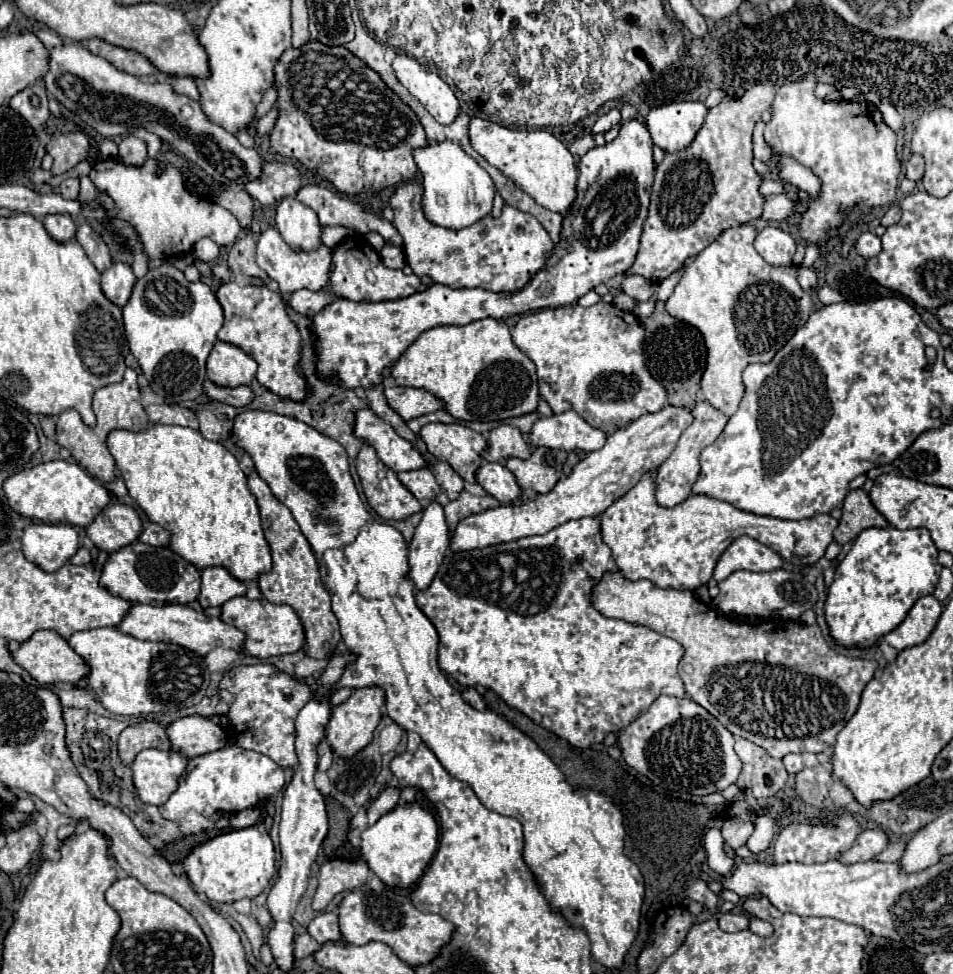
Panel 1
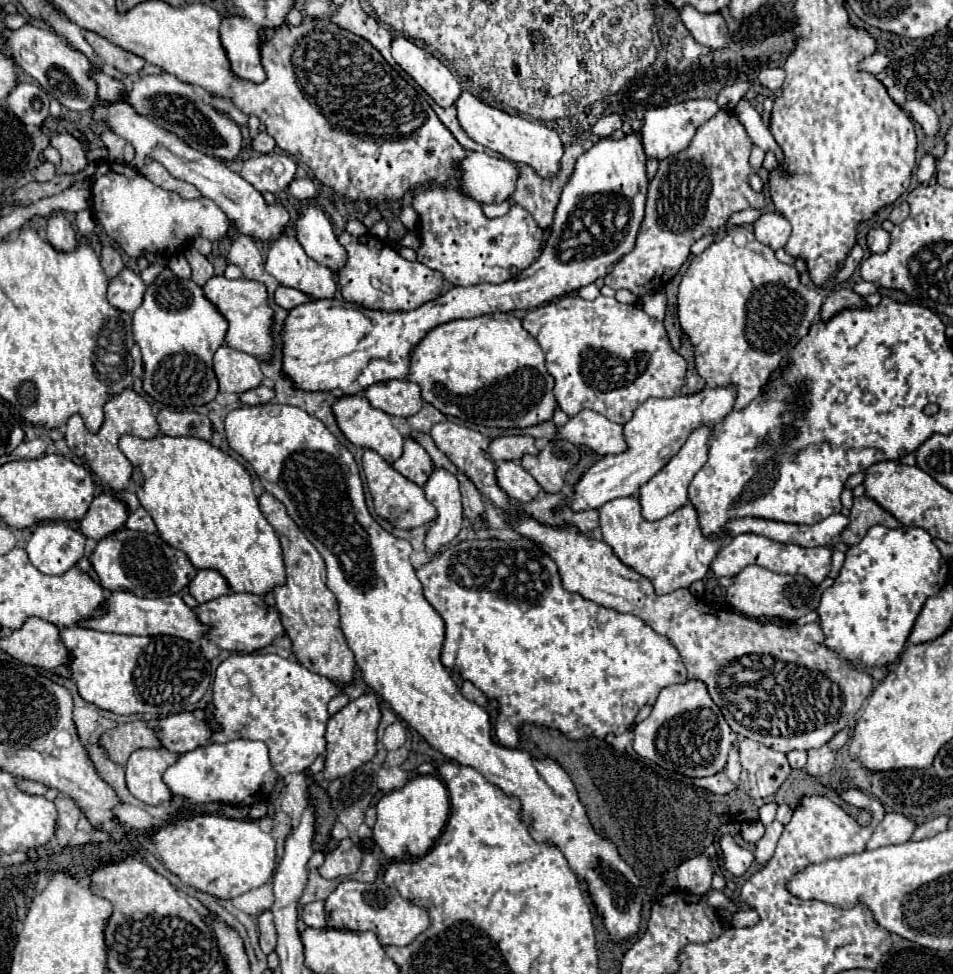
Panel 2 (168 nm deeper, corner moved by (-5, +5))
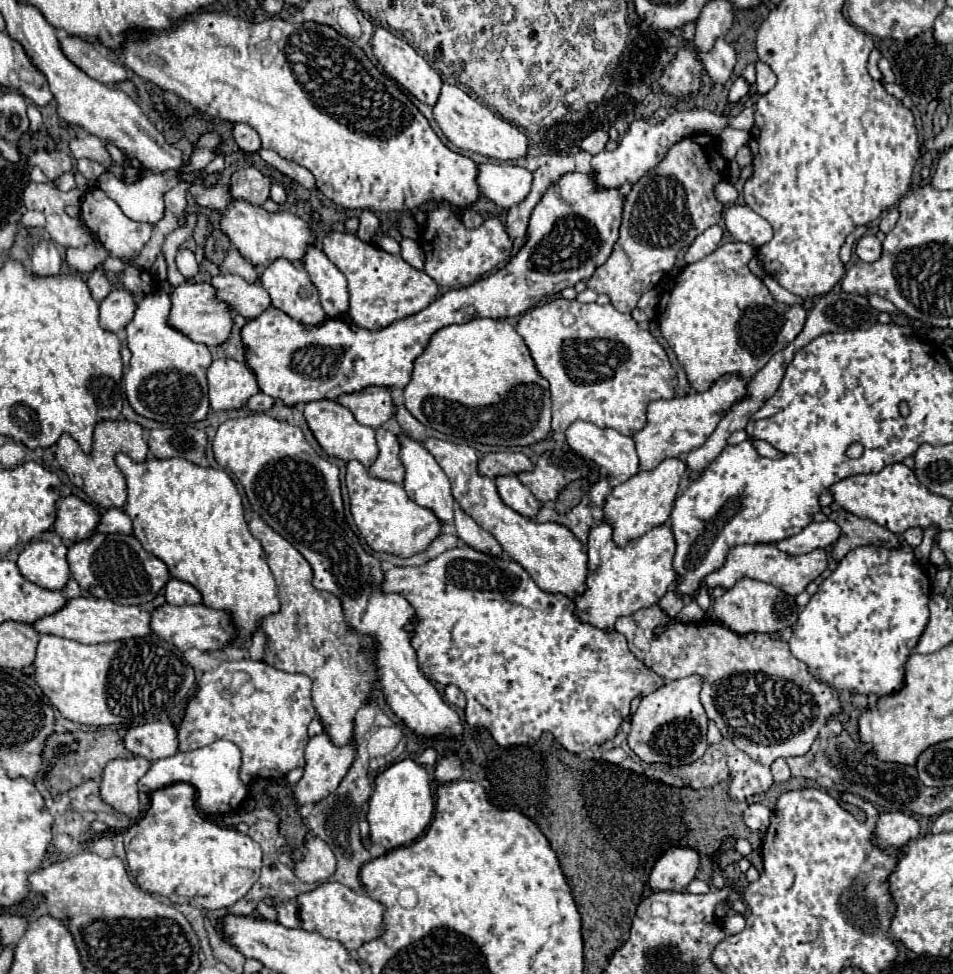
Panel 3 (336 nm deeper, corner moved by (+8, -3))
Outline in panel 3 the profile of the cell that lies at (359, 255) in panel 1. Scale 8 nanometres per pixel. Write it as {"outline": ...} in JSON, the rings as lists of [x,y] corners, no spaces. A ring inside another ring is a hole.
{"outline":[[[330,231],[322,241],[322,251],[326,257],[344,273],[350,289],[350,319],[364,329],[378,331],[388,327],[396,319],[404,319],[428,307],[438,285],[424,273],[410,267],[400,255],[390,255],[374,243],[358,239],[354,233]]]}

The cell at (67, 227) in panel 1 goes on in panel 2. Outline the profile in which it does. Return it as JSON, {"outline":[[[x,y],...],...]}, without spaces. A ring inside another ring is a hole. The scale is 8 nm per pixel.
{"outline":[[[51,215],[47,221],[47,241],[57,251],[73,251],[77,247],[73,223],[65,215]]]}

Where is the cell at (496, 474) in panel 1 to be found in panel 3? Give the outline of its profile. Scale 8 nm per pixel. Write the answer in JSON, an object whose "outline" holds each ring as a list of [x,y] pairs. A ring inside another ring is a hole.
{"outline":[[[516,475],[498,477],[496,479],[496,487],[498,487],[498,493],[500,493],[502,501],[510,509],[514,509],[516,513],[520,513],[520,515],[524,515],[528,519],[534,519],[538,509],[542,507],[538,503],[538,499],[532,495],[532,491],[526,485],[522,485]]]}

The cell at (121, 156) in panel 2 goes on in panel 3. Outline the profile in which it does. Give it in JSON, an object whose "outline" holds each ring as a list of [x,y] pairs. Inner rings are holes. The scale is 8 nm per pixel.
{"outline":[[[82,133],[78,137],[74,137],[69,143],[72,155],[78,160],[81,158],[92,159],[98,161],[106,167],[111,167],[113,161],[106,147],[102,145],[102,141],[90,133]]]}

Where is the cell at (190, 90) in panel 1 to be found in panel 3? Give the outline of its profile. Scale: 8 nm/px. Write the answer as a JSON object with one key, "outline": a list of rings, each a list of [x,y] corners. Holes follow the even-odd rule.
{"outline":[[[238,123],[238,125],[234,125],[232,135],[234,135],[234,139],[242,151],[258,151],[260,149],[260,137],[252,127]]]}

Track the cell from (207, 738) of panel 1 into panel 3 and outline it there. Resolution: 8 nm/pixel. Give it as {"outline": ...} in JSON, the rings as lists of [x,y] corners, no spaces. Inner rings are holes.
{"outline":[[[154,721],[146,725],[138,725],[126,731],[124,735],[124,747],[136,755],[144,757],[148,761],[158,761],[164,757],[170,757],[178,751],[178,733],[170,723]]]}

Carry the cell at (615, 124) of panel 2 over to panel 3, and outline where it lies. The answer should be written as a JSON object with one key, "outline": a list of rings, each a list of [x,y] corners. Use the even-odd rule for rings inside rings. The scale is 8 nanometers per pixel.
{"outline":[[[594,131],[594,133],[590,133],[590,135],[582,141],[580,147],[582,147],[584,151],[588,151],[590,155],[596,155],[596,153],[604,151],[606,143],[608,143],[608,133],[604,133],[604,131]]]}

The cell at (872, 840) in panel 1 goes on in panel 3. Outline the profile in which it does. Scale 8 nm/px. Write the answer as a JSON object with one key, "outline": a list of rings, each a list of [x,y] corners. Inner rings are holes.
{"outline":[[[882,813],[876,823],[876,845],[902,847],[920,835],[920,823],[906,813]]]}

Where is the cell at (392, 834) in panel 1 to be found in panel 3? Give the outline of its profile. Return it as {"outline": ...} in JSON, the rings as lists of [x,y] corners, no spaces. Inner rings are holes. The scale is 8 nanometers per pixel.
{"outline":[[[412,759],[398,761],[384,769],[374,779],[374,795],[370,797],[368,823],[370,823],[370,839],[372,843],[380,843],[386,849],[396,849],[406,843],[412,843],[422,835],[428,827],[434,813],[432,789],[428,769]]]}

